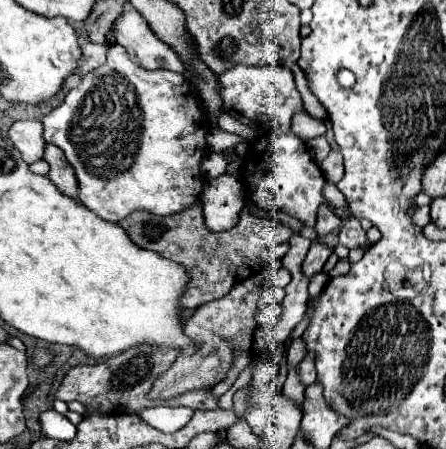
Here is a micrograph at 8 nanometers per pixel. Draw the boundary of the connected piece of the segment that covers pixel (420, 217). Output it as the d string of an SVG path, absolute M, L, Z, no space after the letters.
M430 205L410 209L410 217L412 217L412 221L414 221L418 227L424 227L424 225L428 225L428 223L430 223L428 213L430 213Z

